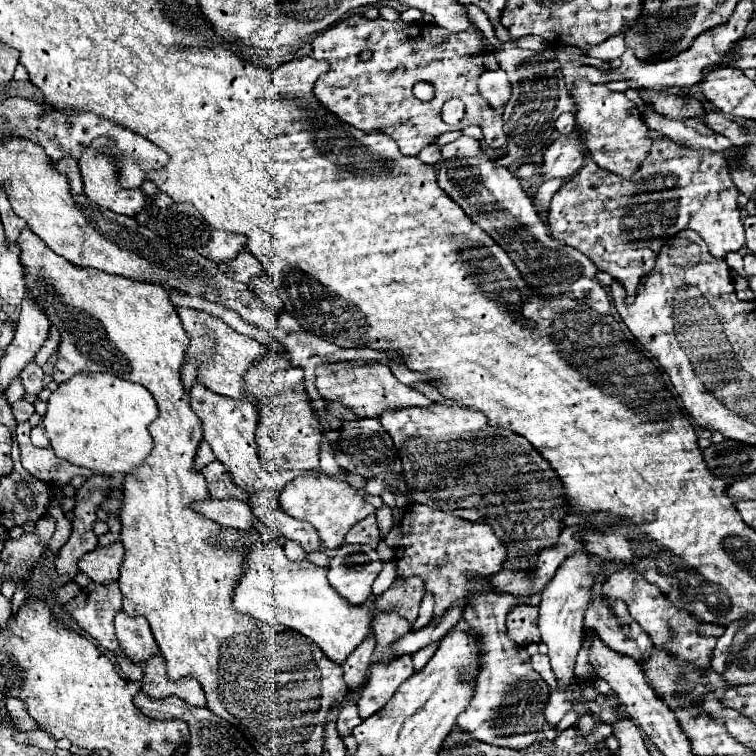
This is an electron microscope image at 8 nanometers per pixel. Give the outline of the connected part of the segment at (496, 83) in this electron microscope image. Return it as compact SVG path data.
M502 69L484 71L478 80L481 97L485 97L495 111L503 111L511 97L511 83Z

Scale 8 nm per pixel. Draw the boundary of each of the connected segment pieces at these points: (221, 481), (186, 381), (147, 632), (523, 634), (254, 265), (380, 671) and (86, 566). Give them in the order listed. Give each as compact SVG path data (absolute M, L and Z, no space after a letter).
M213 461L203 469L207 487L209 487L209 495L213 499L229 499L235 497L239 501L249 503L249 495L245 491L241 491L235 483L233 477L229 475L229 471L221 465L221 461Z
M194 361L186 362L180 370L180 377L186 391L189 391L196 381L197 364Z
M119 611L115 615L115 635L121 651L133 663L143 663L159 651L145 617L129 617Z
M515 605L507 617L507 633L515 645L527 647L529 643L539 643L537 633L537 607Z
M241 251L233 261L223 261L219 265L219 269L223 273L227 273L229 277L233 277L235 281L241 281L241 283L247 283L247 285L249 285L253 275L261 273L259 261L249 251Z
M397 657L393 661L373 661L359 701L359 715L371 717L381 709L397 691L397 687L413 675L411 657Z
M119 541L107 547L97 547L91 553L83 555L83 559L79 561L81 573L87 573L95 583L109 585L109 581L117 581L119 577L123 555L125 551Z

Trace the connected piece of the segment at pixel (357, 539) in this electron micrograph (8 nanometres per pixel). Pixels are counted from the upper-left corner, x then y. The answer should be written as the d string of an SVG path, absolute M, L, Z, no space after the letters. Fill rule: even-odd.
M369 515L361 523L357 523L345 537L345 543L367 543L373 547L377 547L379 541L381 541L381 529L377 525L375 515Z

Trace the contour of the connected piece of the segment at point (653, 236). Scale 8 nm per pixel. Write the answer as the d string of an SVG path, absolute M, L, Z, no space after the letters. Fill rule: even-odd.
M661 143L661 159L657 159L657 153L653 157L649 155L645 165L629 179L617 177L589 159L585 167L553 195L547 215L549 235L575 247L591 259L599 271L619 281L629 301L633 301L641 279L655 267L661 243L679 231L697 231L707 243L709 253L719 259L731 251L739 251L745 243L737 205L739 191L731 181L727 161L708 149L694 150L670 143L668 148L667 143ZM671 153L675 153L675 157L671 157Z

